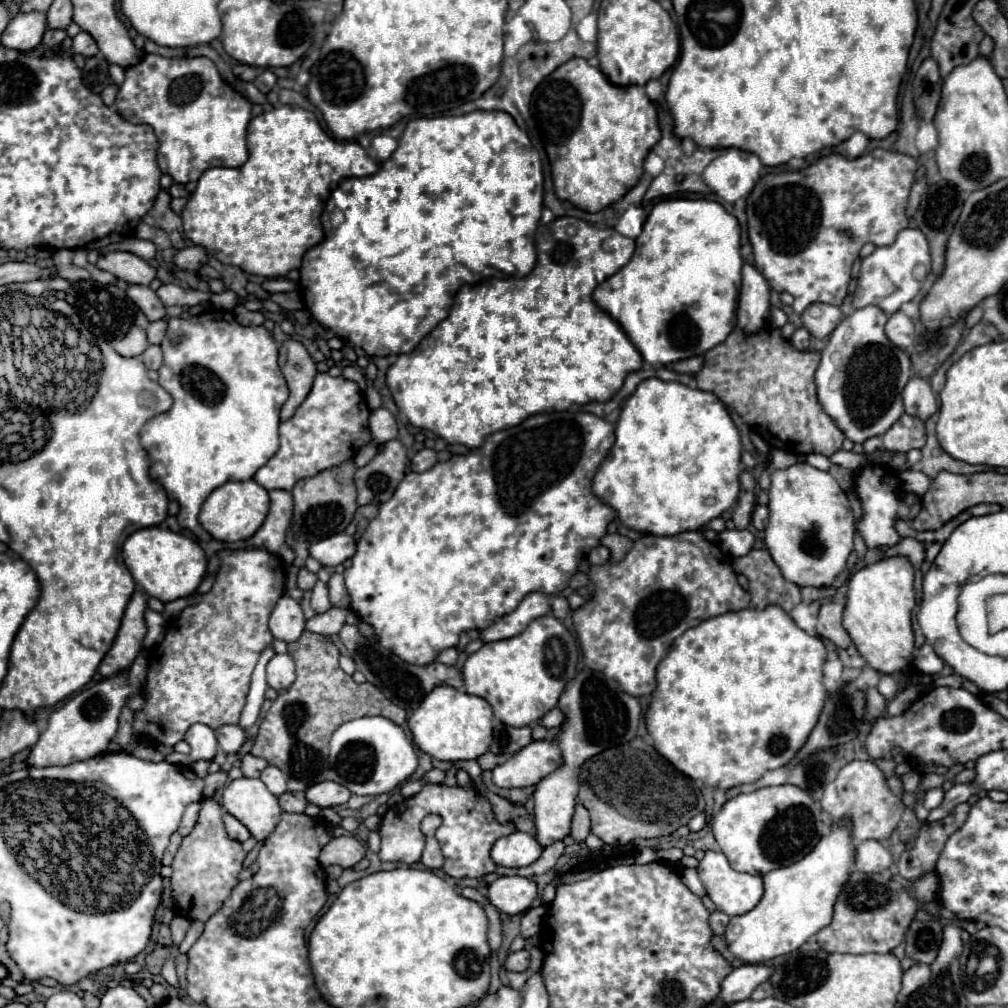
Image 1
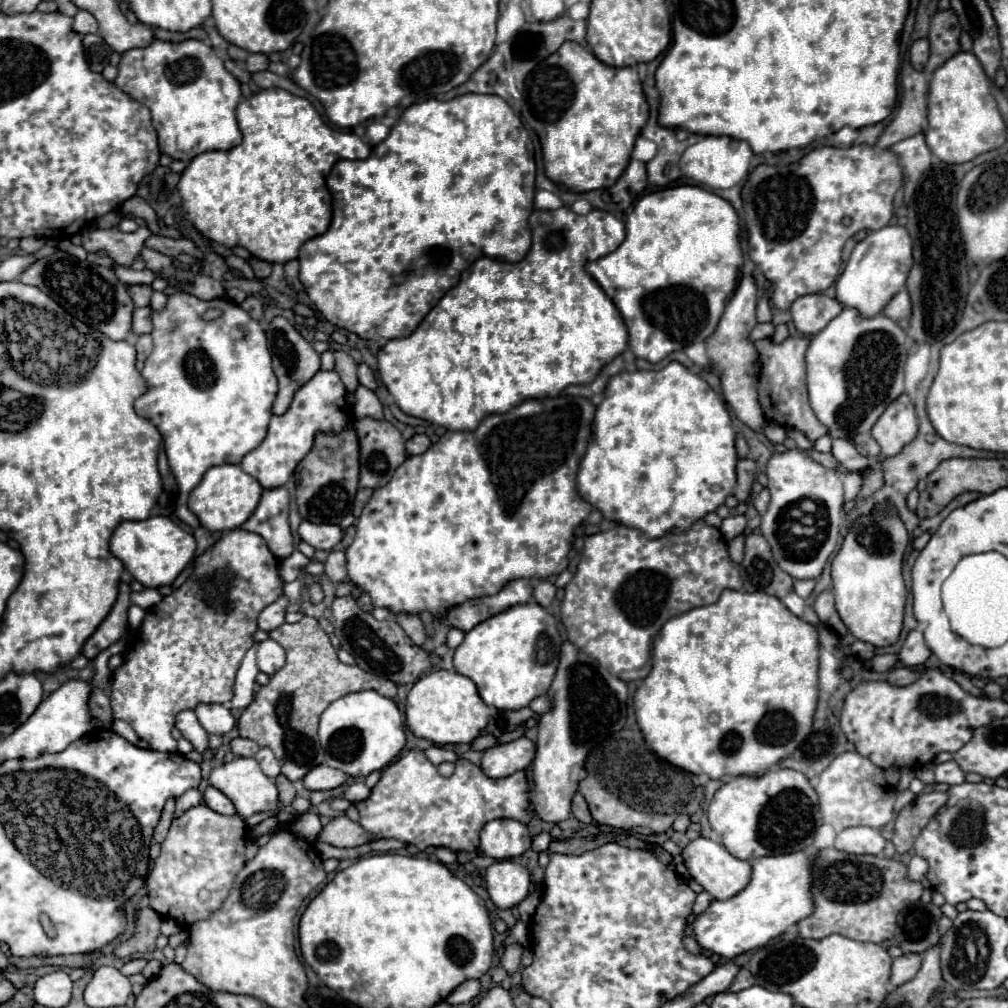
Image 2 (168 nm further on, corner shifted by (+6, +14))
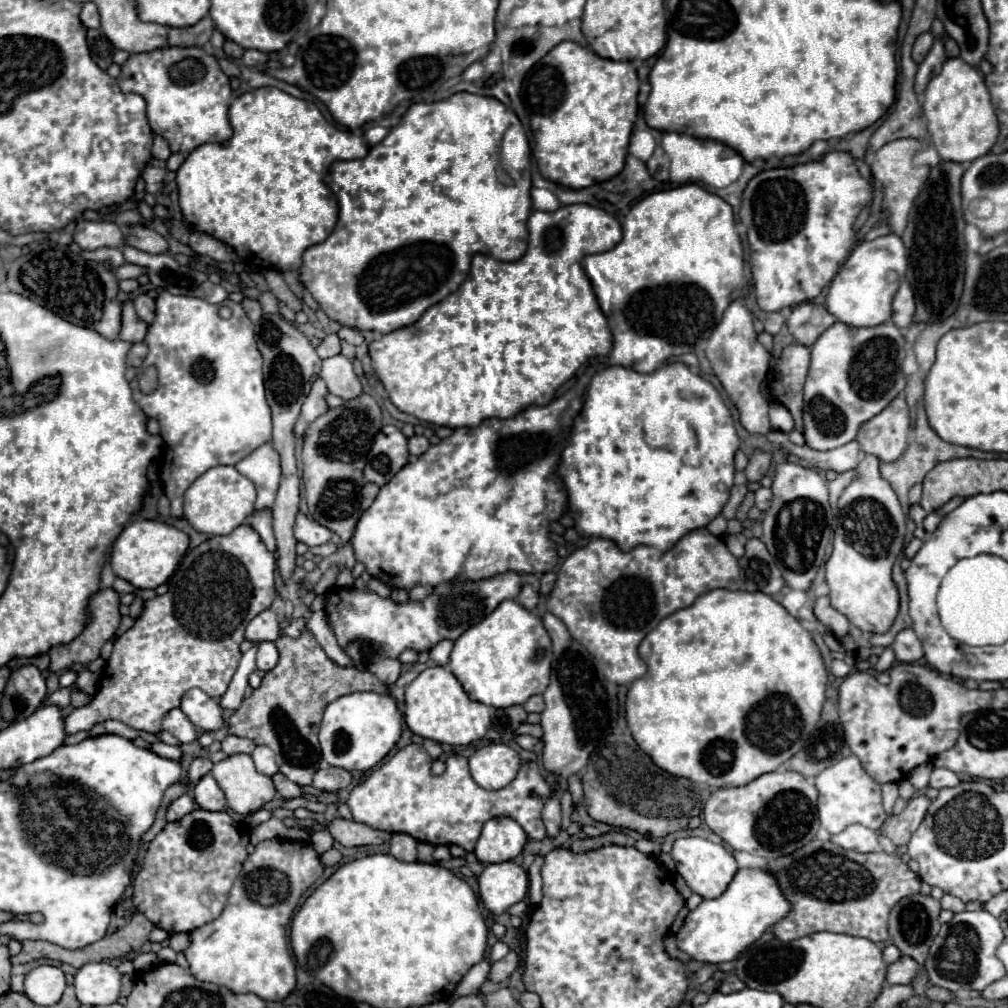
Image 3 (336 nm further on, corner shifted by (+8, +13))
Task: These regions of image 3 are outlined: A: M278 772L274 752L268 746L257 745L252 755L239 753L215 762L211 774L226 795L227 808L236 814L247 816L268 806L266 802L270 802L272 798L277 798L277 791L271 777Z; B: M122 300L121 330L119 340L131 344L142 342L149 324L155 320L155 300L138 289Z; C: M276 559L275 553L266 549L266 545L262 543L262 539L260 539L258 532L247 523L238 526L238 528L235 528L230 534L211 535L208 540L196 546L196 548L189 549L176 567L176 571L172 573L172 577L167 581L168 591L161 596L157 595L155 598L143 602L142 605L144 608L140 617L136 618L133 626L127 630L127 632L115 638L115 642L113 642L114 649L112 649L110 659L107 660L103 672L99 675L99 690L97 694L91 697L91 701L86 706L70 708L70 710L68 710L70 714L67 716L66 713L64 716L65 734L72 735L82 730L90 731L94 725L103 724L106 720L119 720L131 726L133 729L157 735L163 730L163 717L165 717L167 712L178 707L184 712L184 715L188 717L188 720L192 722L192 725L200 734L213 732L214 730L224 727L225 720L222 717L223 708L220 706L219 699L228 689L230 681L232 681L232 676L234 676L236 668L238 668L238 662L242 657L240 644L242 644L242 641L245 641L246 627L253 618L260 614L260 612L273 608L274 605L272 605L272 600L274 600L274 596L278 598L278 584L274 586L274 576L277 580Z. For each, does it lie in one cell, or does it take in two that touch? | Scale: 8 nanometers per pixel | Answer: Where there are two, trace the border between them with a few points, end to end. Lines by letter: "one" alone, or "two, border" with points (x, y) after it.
A: two, border (251, 755), (254, 766), (261, 773), (271, 776)
B: two, border (140, 293), (133, 300), (133, 306), (137, 315), (148, 325)
C: two, border (218, 699), (210, 696), (198, 687), (193, 687), (181, 697), (178, 702), (179, 706)

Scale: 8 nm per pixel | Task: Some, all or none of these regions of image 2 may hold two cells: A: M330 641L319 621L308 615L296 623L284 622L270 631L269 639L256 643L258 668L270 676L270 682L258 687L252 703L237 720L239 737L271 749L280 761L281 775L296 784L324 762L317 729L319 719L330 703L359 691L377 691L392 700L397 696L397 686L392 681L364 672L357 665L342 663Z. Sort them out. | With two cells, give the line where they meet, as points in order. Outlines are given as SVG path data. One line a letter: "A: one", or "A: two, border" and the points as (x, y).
A: two, border (269, 639), (275, 640), (285, 652), (285, 662), (270, 676)

